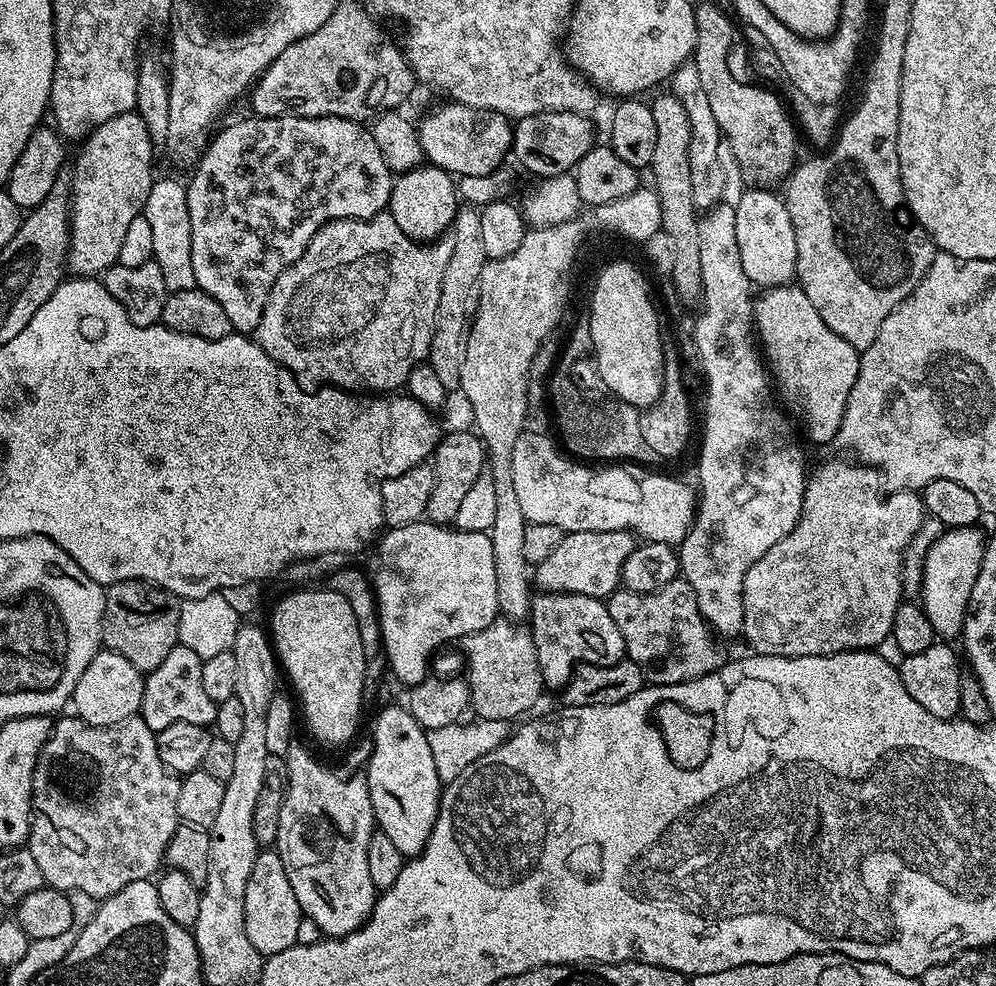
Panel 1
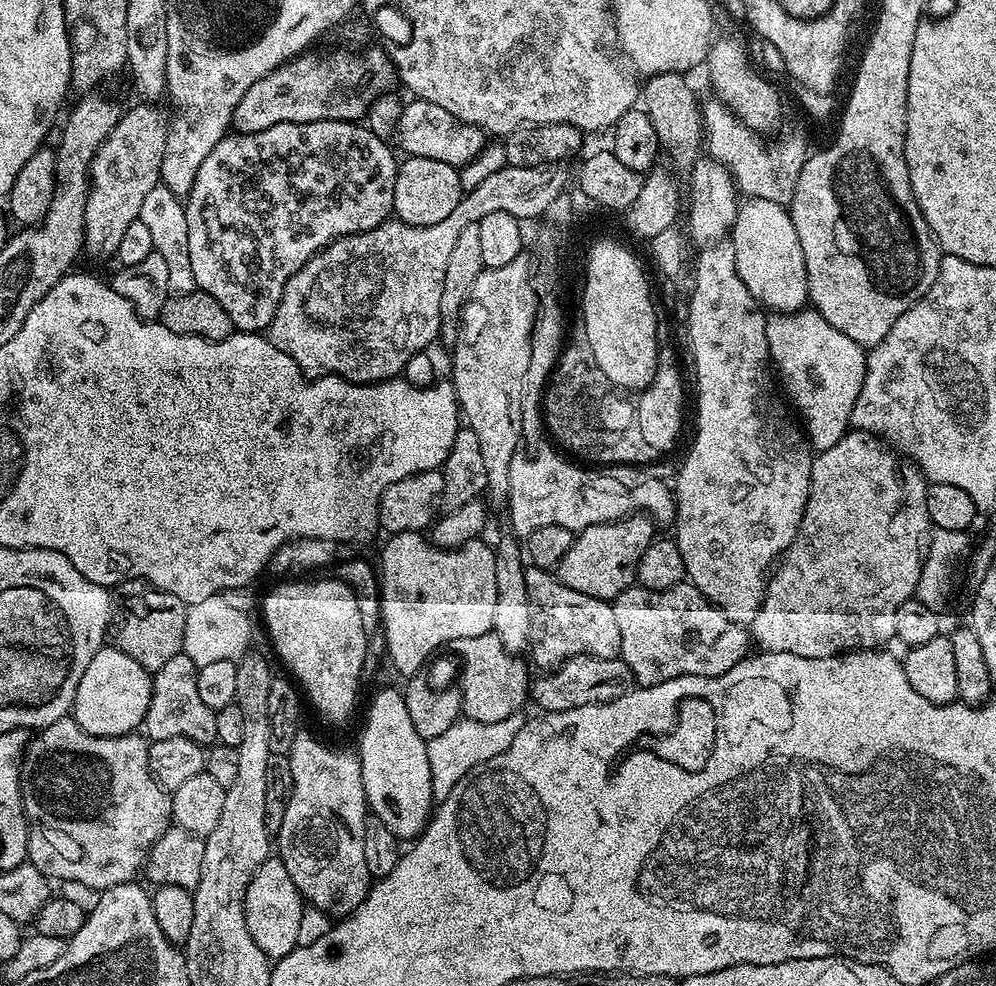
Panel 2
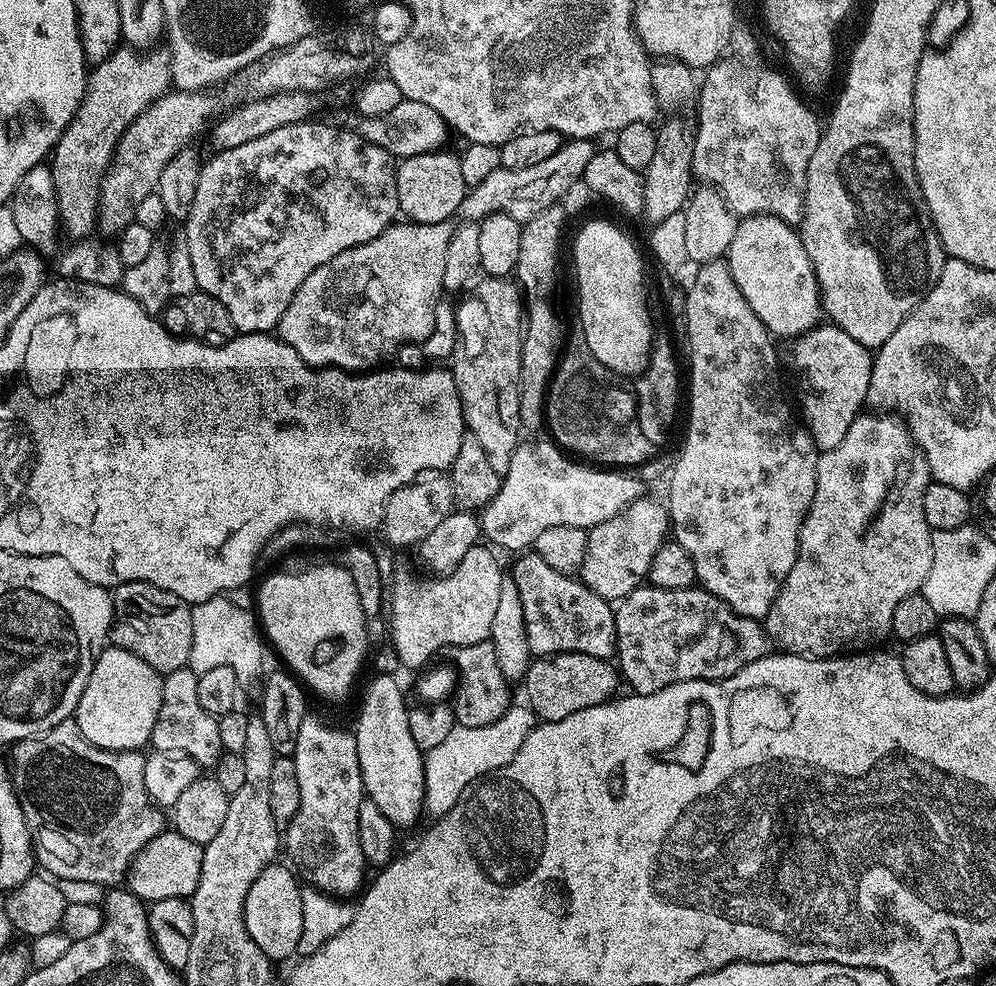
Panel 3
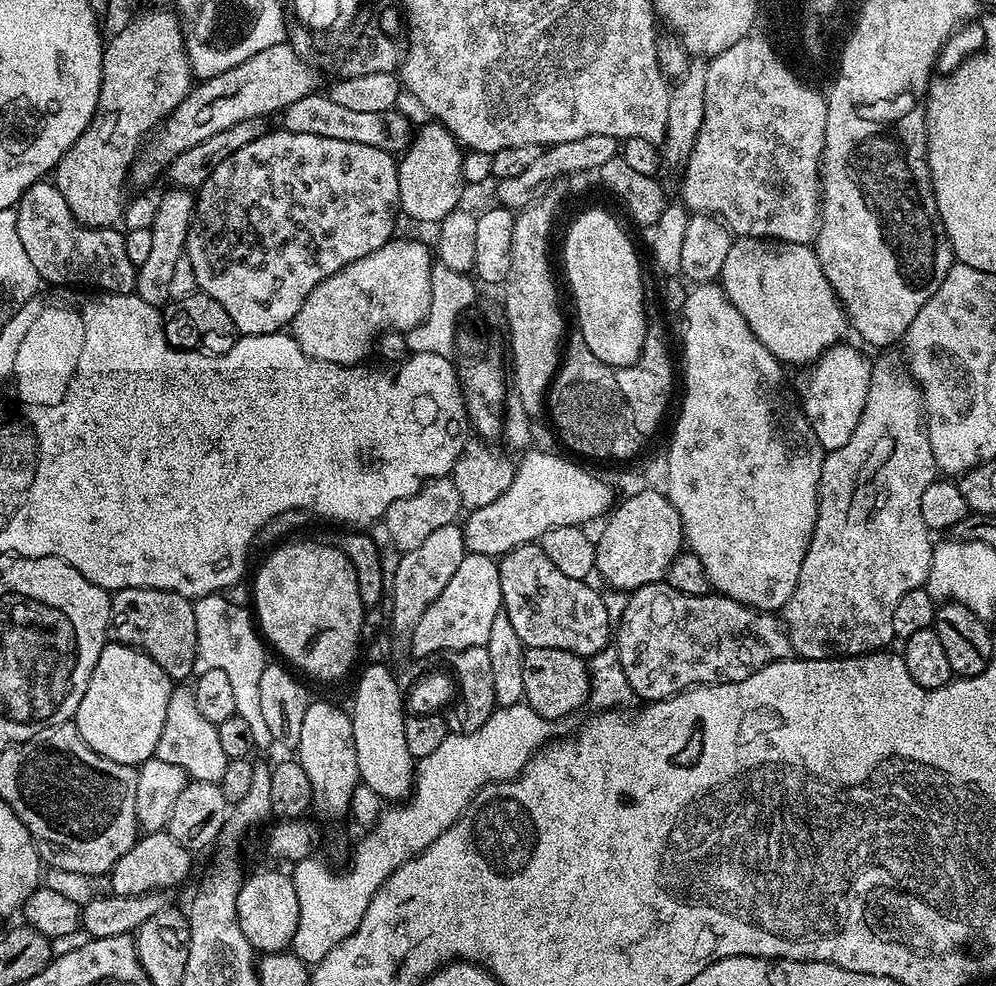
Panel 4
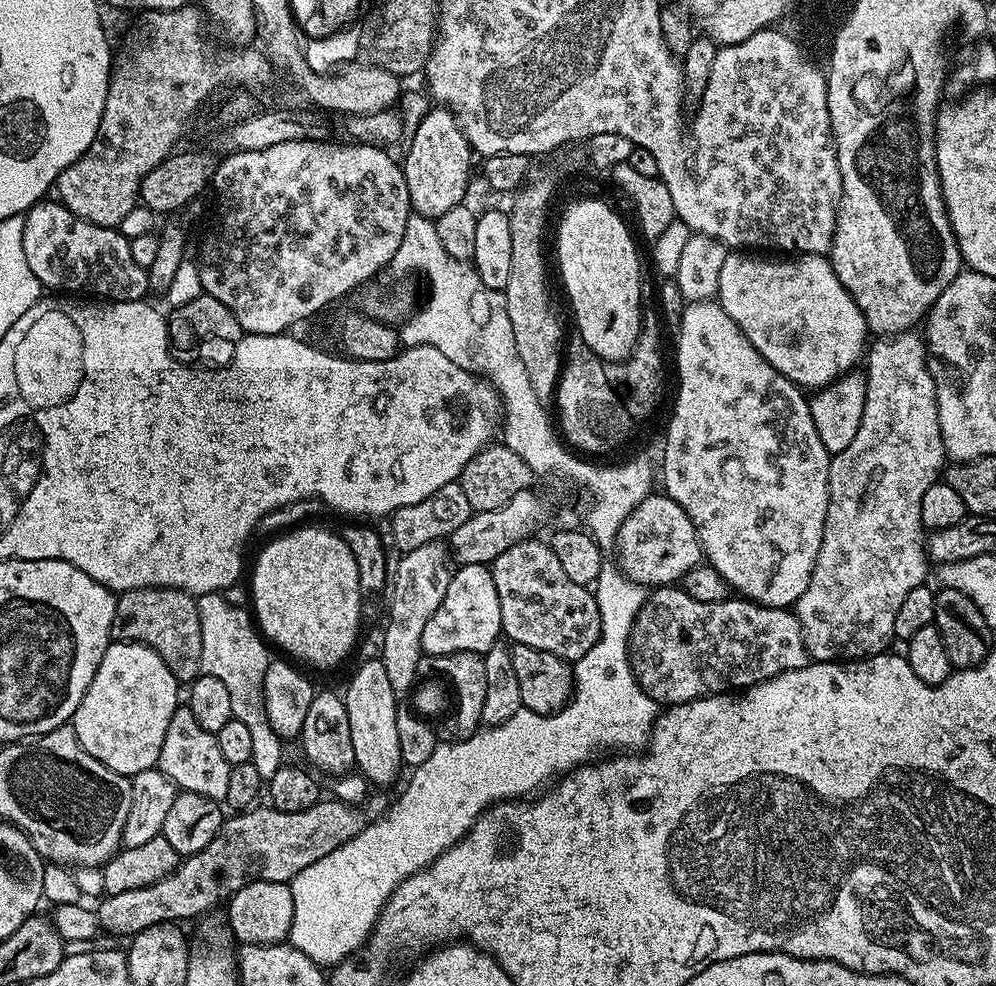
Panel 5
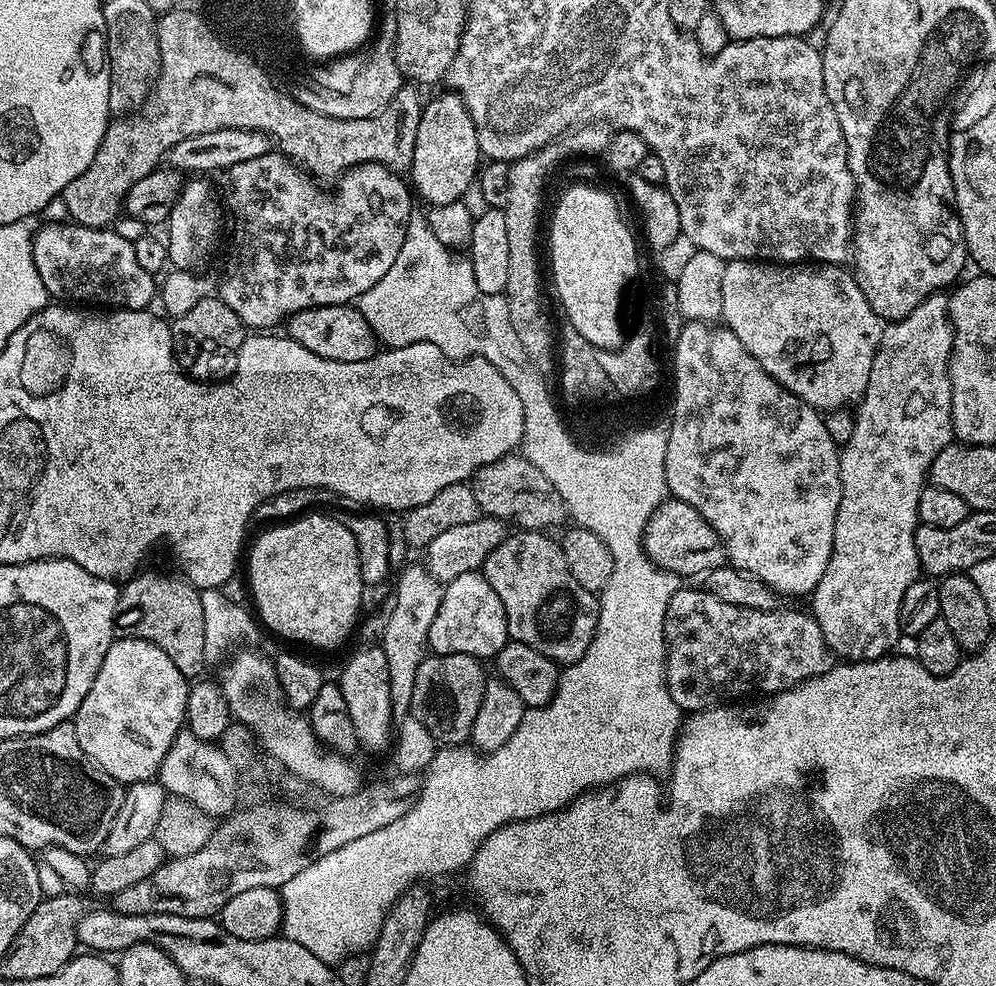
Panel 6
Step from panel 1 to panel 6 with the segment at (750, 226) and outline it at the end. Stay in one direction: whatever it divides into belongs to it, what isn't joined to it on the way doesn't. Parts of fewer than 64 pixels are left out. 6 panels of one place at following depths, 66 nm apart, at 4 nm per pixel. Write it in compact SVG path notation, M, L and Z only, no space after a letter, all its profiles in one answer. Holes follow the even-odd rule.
M729 260L724 266L722 278L722 317L723 323L746 346L750 354L777 380L790 394L794 394L802 402L806 402L811 408L817 410L844 410L849 407L848 403L859 401L864 395L866 386L870 382L870 370L874 366L876 351L880 349L880 340L884 337L885 321L870 306L870 302L862 294L860 283L855 275L848 272L844 266L826 264L823 262L797 262L795 264L781 264L779 262L761 262L759 260Z

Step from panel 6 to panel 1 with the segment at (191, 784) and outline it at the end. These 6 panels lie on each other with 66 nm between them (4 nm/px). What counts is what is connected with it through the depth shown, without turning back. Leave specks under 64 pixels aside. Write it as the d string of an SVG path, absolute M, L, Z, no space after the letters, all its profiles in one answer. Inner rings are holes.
M177 643L165 660L144 677L142 706L138 713L152 732L160 732L176 722L188 722L194 726L212 726L216 722L216 704L202 686L204 661L190 646Z

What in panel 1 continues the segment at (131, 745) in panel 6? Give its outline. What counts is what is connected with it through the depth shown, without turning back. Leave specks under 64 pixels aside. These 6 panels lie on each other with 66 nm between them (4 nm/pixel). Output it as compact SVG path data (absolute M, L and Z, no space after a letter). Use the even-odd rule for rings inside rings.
M101 650L82 670L82 678L78 678L78 686L74 686L74 694L70 701L75 715L90 726L114 726L118 722L128 720L137 715L142 706L142 690L145 673L140 672L131 662L126 662L122 654Z

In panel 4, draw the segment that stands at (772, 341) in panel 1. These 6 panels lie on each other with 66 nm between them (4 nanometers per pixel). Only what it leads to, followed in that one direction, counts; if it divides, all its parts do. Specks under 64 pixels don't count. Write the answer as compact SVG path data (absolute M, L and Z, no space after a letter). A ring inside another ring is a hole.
M841 342L825 350L805 372L808 373L800 380L798 399L818 442L825 453L830 453L850 442L850 434L854 434L854 426L862 418L872 381L872 364L858 349Z

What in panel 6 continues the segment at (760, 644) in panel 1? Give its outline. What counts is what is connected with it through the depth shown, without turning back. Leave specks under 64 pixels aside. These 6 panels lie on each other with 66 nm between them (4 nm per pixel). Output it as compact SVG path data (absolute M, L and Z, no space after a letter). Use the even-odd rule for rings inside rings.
M936 292L932 296L927 296L906 318L889 323L885 327L884 337L880 340L880 349L876 351L874 366L870 370L870 382L858 404L860 413L857 411L854 416L856 425L852 431L852 437L848 444L843 445L840 454L840 505L834 522L834 546L830 554L830 562L826 566L826 574L822 574L822 582L818 582L818 586L810 593L810 601L812 600L810 614L820 627L822 638L828 649L831 650L833 657L844 662L877 660L879 656L889 655L895 649L892 647L902 640L900 630L902 597L906 595L906 590L910 590L912 583L921 579L922 576L920 559L916 550L916 530L920 524L918 498L926 487L928 471L934 458L938 458L941 450L947 444L953 443L954 440L952 434L952 383L948 373L948 361L952 359L954 333L952 322L948 319L948 301L949 297L944 292Z

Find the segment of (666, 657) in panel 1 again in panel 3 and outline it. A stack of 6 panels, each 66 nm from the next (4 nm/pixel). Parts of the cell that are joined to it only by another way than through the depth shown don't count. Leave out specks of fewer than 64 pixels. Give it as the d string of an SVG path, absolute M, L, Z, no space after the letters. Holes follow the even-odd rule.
M641 586L619 601L614 611L618 671L638 696L687 680L722 681L770 652L770 637L761 621L730 610L699 586L682 590Z

